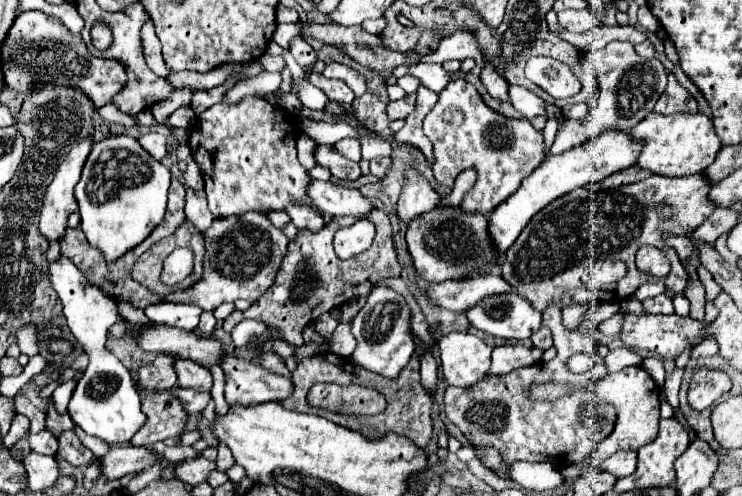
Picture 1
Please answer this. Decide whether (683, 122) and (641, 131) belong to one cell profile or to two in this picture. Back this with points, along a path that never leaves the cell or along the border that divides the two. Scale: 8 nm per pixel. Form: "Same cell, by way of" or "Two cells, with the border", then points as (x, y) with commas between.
Same cell, by way of (654, 136)

